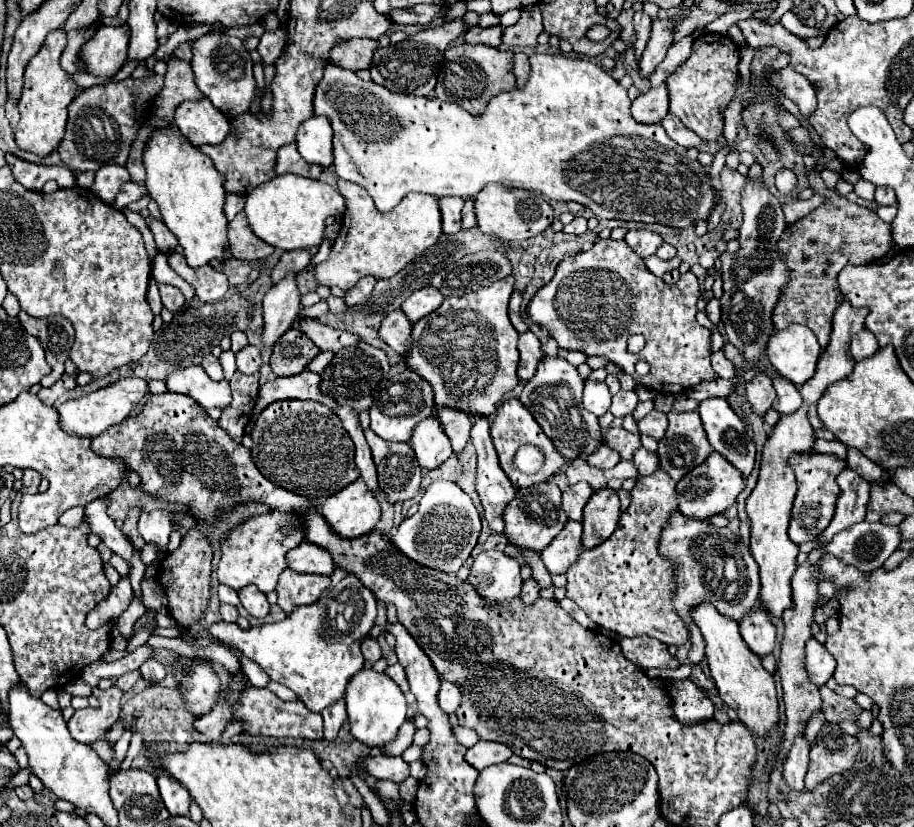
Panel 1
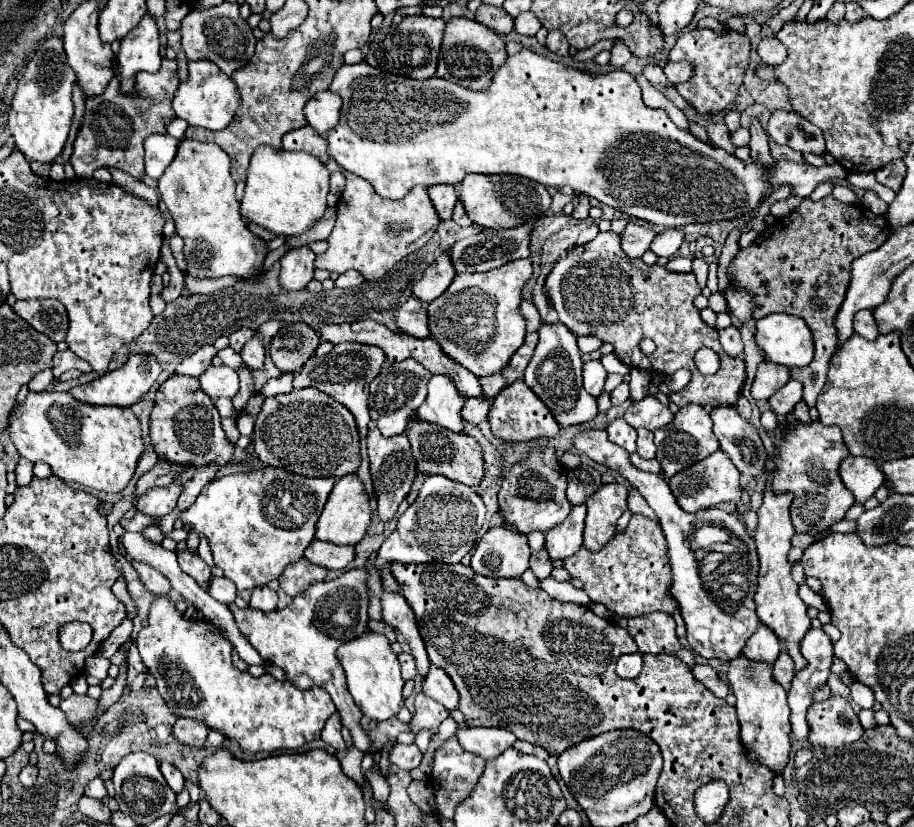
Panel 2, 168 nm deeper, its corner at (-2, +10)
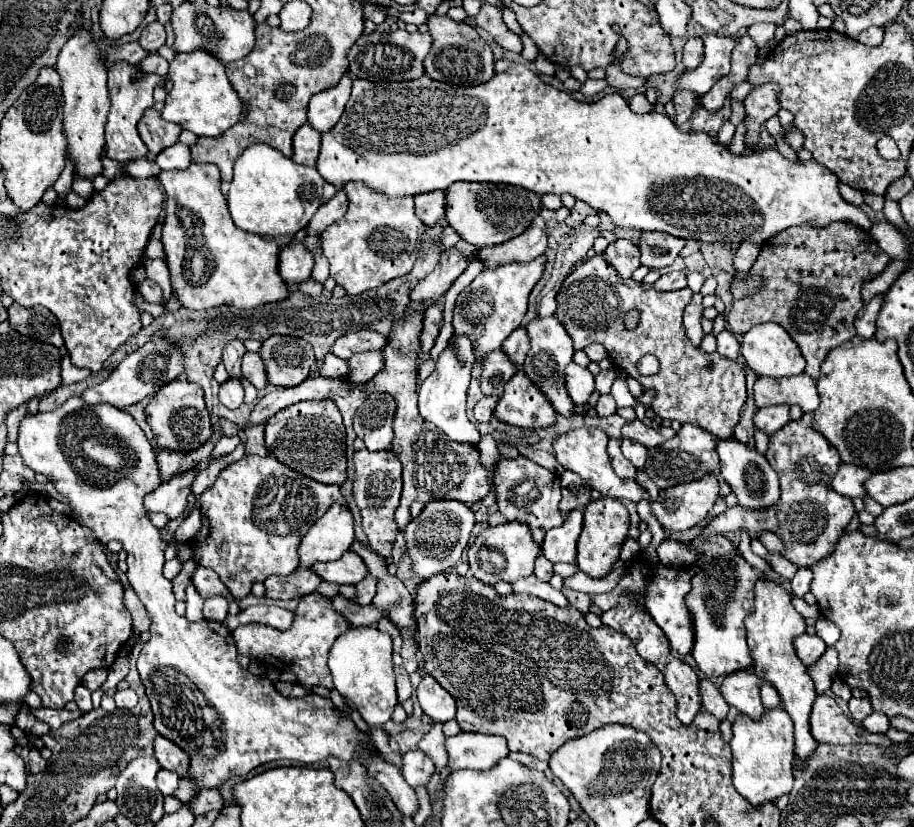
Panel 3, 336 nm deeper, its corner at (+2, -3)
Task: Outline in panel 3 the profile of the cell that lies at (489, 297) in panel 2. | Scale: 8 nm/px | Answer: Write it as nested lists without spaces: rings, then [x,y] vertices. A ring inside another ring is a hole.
[[[535,257],[527,263],[507,263],[493,269],[483,269],[471,285],[467,285],[455,303],[455,337],[469,335],[475,345],[477,361],[483,361],[483,357],[495,349],[501,347],[501,343],[521,325],[525,313],[527,313],[527,297],[537,285],[537,281],[543,277],[547,257]]]

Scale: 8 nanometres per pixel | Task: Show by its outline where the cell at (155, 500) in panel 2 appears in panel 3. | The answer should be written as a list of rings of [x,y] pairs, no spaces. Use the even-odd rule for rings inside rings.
[[[201,461],[195,469],[179,473],[177,477],[171,477],[169,481],[163,481],[153,493],[145,497],[147,511],[161,511],[169,515],[169,519],[181,517],[187,507],[187,497],[191,495],[191,485],[195,481],[195,475],[203,471],[207,465],[209,461]]]

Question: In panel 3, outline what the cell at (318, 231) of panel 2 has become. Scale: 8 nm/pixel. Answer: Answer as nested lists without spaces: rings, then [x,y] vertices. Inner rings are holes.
[[[339,189],[339,191],[333,195],[333,199],[329,199],[327,203],[323,203],[323,205],[319,207],[319,211],[313,215],[313,219],[311,219],[309,227],[307,227],[307,233],[309,233],[309,235],[315,235],[315,233],[321,235],[331,223],[335,223],[337,219],[341,219],[341,217],[345,215],[347,207],[349,207],[347,195],[345,195],[343,189]]]

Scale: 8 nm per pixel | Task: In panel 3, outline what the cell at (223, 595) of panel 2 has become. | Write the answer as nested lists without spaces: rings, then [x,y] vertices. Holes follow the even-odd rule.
[[[199,567],[193,573],[193,583],[195,583],[197,591],[203,595],[203,599],[207,599],[211,595],[225,595],[231,601],[229,589],[221,583],[217,573],[213,573],[213,569],[209,569],[209,567]]]

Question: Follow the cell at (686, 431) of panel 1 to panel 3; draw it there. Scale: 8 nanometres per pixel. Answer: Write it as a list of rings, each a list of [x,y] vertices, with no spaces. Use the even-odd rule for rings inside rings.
[[[685,423],[677,435],[671,439],[671,441],[665,441],[663,445],[657,445],[657,447],[651,447],[649,449],[649,457],[647,457],[647,463],[643,467],[643,471],[647,473],[649,479],[653,479],[653,483],[657,483],[661,489],[667,489],[667,487],[673,487],[673,485],[681,485],[681,483],[689,483],[689,481],[699,481],[701,477],[713,473],[717,479],[719,479],[719,485],[721,485],[721,495],[729,495],[731,489],[729,485],[719,477],[719,457],[717,457],[717,439],[707,433],[705,429],[697,427],[697,425],[691,425],[691,423]],[[707,451],[707,457],[701,457],[703,453]]]

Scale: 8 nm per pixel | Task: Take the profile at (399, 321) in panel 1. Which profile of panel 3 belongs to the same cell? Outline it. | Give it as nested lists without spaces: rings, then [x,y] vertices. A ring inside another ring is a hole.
[[[429,305],[425,309],[425,319],[423,319],[423,331],[421,331],[421,359],[429,359],[429,351],[435,345],[435,339],[439,335],[443,323],[443,313],[437,305]]]

